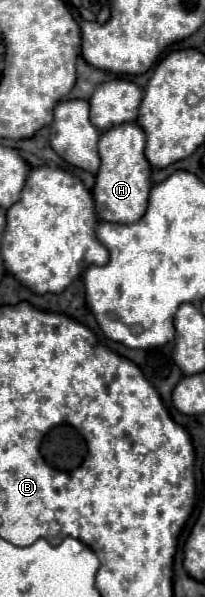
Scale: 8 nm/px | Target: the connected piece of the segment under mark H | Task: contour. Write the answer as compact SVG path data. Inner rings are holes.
M138 123L116 125L102 133L98 141L98 153L102 159L100 171L96 175L96 185L92 189L96 201L96 213L102 221L112 223L134 223L142 217L148 207L148 193L152 189L150 173L152 167L144 157L146 147L146 133Z

